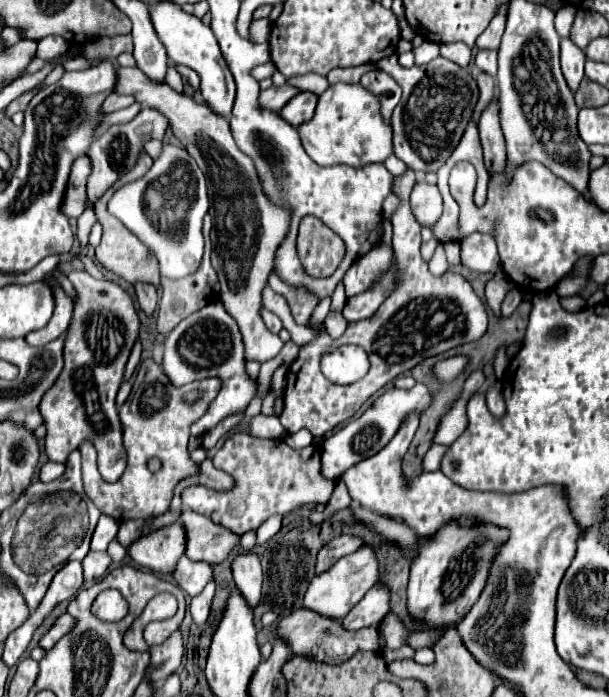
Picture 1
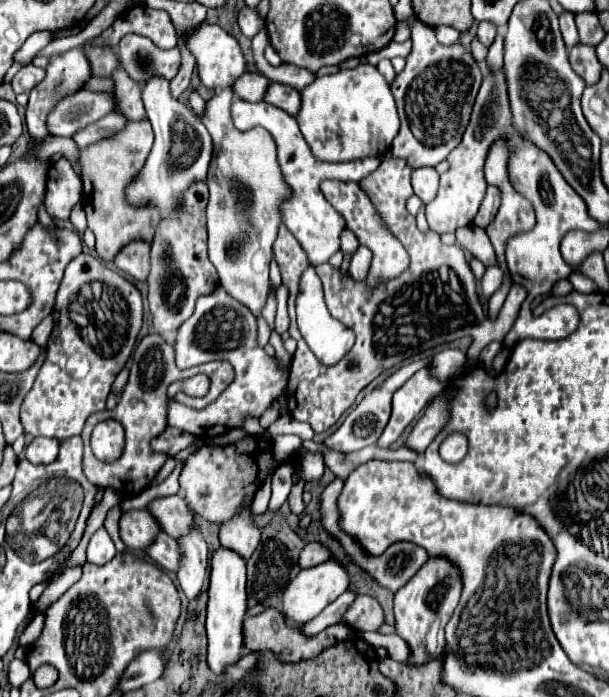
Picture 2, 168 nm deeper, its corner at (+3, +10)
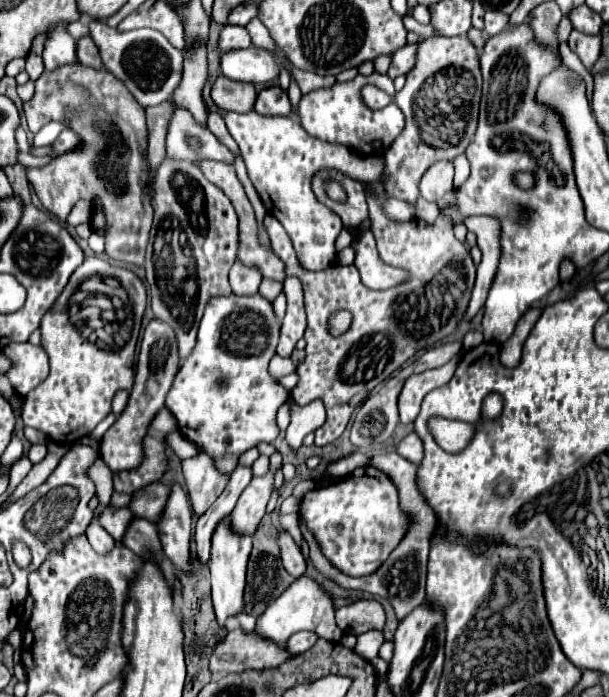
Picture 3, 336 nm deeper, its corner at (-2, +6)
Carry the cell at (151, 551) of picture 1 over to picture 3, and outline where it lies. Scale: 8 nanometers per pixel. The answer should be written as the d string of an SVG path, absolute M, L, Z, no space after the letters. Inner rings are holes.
M108 507L98 517L98 523L120 543L122 537L126 535L126 529L132 523L132 519L134 519L134 513L130 509L112 509L112 507Z

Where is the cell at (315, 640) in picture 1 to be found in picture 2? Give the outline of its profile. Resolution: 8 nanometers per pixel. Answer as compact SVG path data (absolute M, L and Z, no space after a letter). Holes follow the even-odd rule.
M265 609L263 613L259 613L255 617L247 617L245 625L243 625L243 633L245 633L245 649L247 651L253 651L253 653L271 651L283 663L297 663L297 661L303 661L303 659L311 659L311 657L319 655L323 647L335 645L337 641L345 641L345 639L351 637L351 629L343 623L333 625L333 627L321 631L315 637L305 637L301 633L301 629L287 625L287 621L285 621L285 617L279 609Z

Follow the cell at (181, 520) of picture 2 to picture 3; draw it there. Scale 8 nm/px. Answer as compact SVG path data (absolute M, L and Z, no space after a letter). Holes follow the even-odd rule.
M152 483L146 489L134 493L134 499L130 503L130 511L140 517L140 519L148 519L148 521L160 521L164 507L168 503L168 495L170 489L162 483Z

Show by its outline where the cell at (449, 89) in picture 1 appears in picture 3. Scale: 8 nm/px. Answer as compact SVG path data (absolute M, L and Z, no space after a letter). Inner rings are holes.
M466 35L422 39L416 51L416 65L408 73L402 91L386 95L372 85L364 87L364 101L368 107L380 109L388 103L396 103L406 117L404 131L384 153L384 173L388 175L388 193L392 197L414 203L420 197L418 181L426 169L438 161L452 161L466 151L476 133L480 91L480 61L476 47Z

